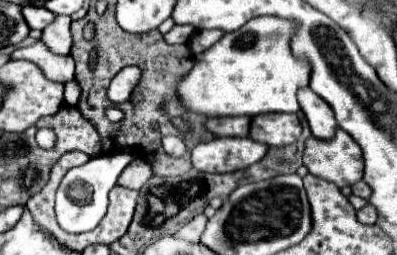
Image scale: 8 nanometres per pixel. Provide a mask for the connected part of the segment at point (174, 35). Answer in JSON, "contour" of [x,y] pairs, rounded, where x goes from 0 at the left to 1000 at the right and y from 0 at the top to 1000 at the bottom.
{"contour":[[[469,94],[469,102],[438,102],[428,125],[418,125],[413,133],[413,157],[423,165],[423,173],[474,173],[479,165],[479,149],[484,149],[484,133],[489,133],[489,102],[479,102],[479,94]]]}

